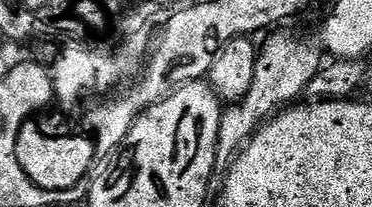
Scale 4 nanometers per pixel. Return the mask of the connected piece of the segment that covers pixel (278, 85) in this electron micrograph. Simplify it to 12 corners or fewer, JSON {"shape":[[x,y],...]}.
{"shape":[[291,33],[258,46],[245,99],[224,108],[216,166],[306,94],[320,50]]}

